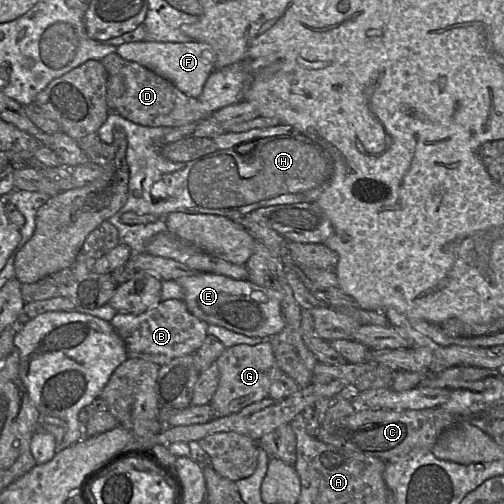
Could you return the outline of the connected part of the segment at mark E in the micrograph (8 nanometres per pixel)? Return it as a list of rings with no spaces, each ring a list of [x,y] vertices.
[[[201,273],[175,280],[184,291],[188,310],[208,324],[222,326],[248,337],[268,339],[285,327],[279,295],[249,280],[235,280],[215,273]]]

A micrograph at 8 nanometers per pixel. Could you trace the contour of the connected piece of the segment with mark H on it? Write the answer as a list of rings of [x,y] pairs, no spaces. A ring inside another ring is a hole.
[[[110,111],[106,121],[97,132],[101,141],[112,144],[113,130],[118,126],[122,127],[127,135],[126,158],[130,170],[129,191],[125,205],[108,220],[117,228],[120,244],[128,245],[132,254],[146,253],[146,245],[151,238],[157,234],[168,232],[164,218],[173,212],[217,214],[227,217],[229,213],[239,212],[245,215],[258,208],[279,204],[312,203],[325,191],[333,176],[333,163],[327,152],[318,142],[301,132],[258,137],[241,143],[234,148],[219,149],[191,161],[172,162],[160,153],[163,147],[163,138],[172,129],[171,127],[143,126]],[[159,181],[166,185],[167,198],[154,198],[152,195],[152,188]],[[130,211],[139,216],[154,214],[159,219],[156,222],[147,224],[124,224],[122,216]]]

